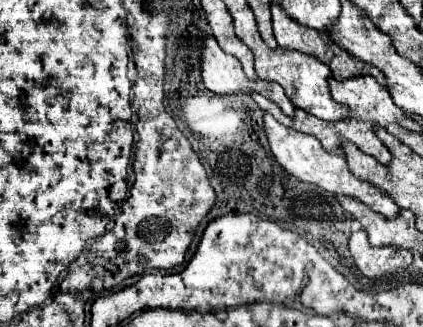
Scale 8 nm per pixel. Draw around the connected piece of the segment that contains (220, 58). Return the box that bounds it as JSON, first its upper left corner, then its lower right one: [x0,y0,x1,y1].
[203,35,295,117]

